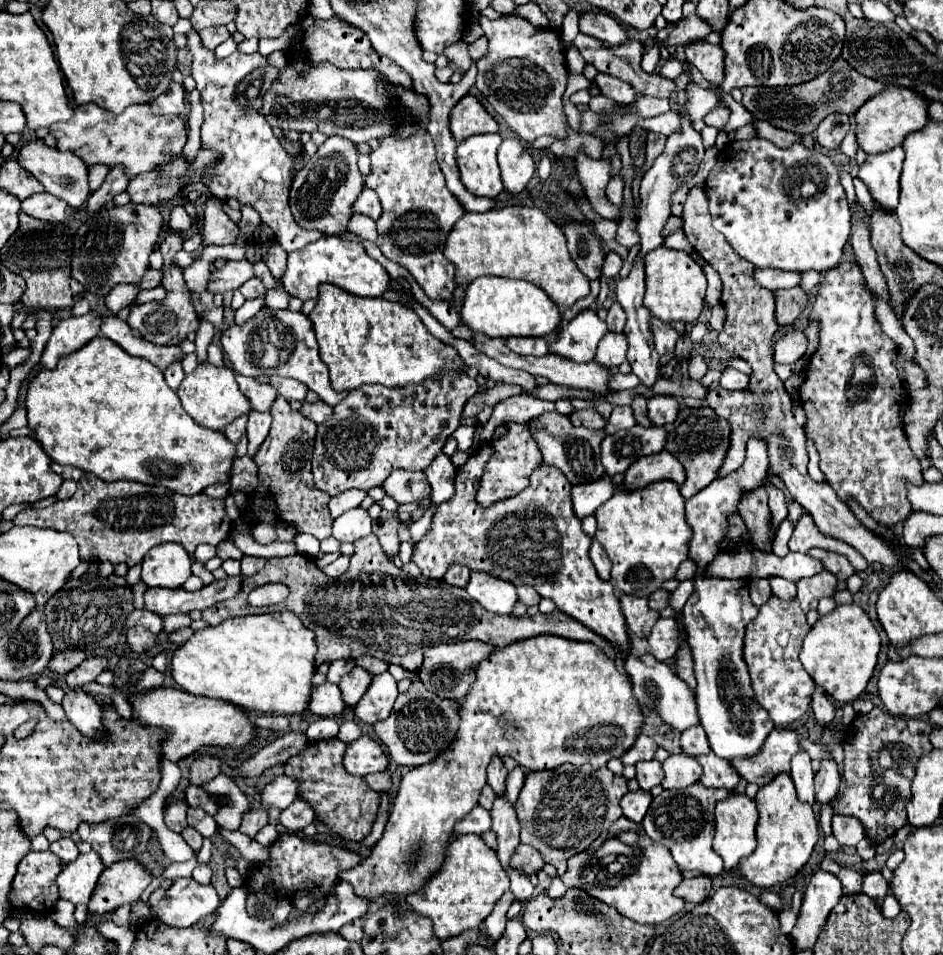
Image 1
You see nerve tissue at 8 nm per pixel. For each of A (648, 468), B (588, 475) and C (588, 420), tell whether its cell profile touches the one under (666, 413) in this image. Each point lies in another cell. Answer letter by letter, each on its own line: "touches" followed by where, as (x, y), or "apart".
A: apart
B: apart
C: apart

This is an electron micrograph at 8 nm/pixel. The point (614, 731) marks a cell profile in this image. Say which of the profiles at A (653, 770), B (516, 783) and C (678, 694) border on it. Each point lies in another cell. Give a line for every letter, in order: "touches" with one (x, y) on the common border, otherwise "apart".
A: apart
B: touches (522, 768)
C: touches (632, 691)

